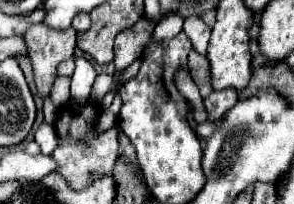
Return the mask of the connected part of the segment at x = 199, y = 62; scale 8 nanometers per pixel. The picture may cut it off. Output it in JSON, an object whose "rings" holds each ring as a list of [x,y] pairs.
{"rings":[[[191,51],[189,59],[187,59],[187,65],[189,65],[189,71],[191,71],[191,77],[193,77],[195,85],[199,87],[201,97],[207,97],[213,91],[211,77],[209,77],[209,61],[207,61],[207,57],[199,55],[197,51]]]}

